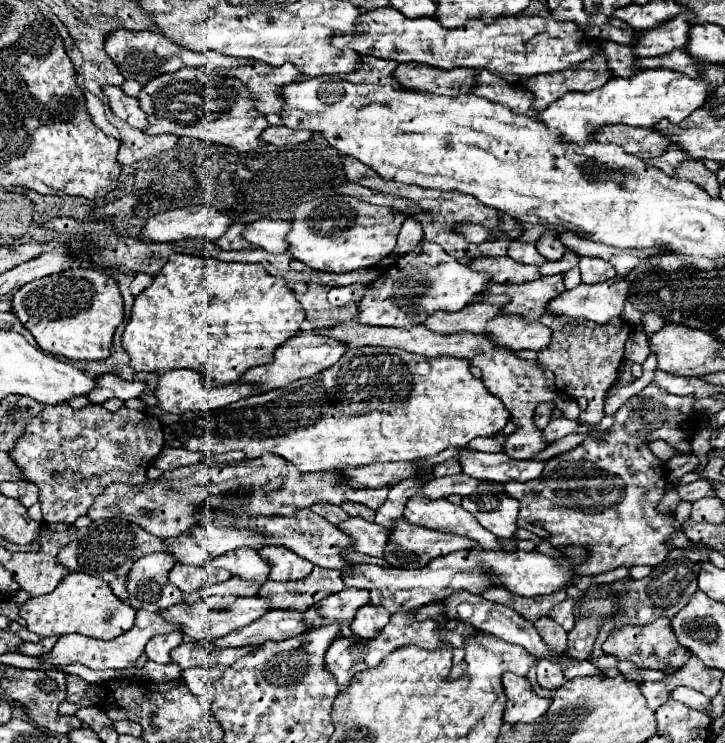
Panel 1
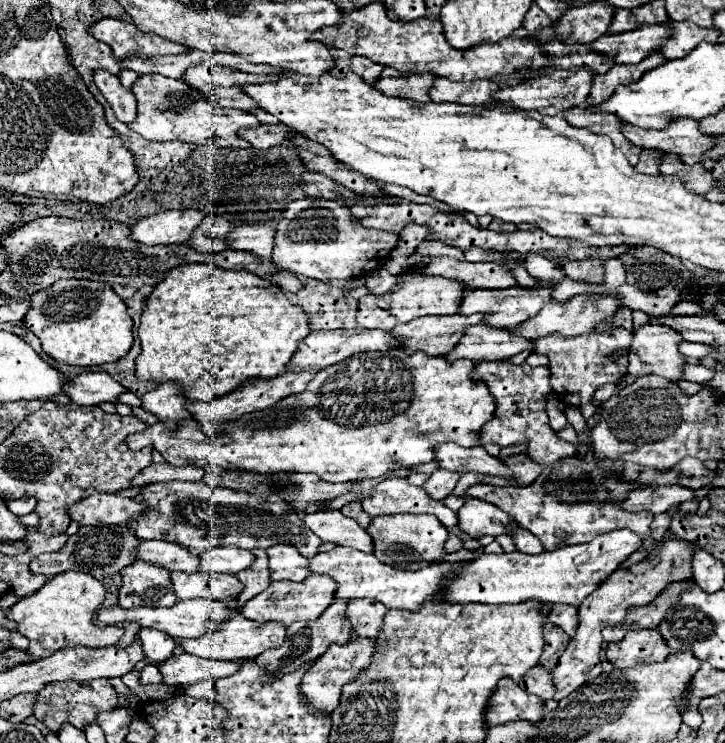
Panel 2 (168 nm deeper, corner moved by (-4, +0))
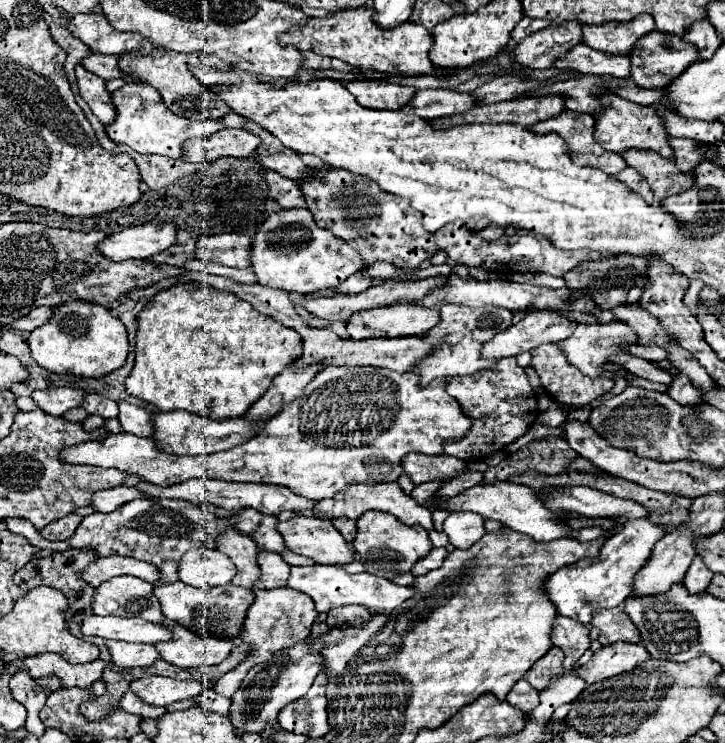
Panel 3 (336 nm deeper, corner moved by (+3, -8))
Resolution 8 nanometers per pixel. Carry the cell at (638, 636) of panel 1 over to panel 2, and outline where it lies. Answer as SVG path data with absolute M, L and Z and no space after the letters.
M630 630L622 642L608 644L606 660L616 668L630 668L640 662L660 662L670 652L656 630Z

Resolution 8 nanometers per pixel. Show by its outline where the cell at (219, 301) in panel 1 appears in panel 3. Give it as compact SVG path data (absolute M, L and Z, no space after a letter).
M177 282L171 288L165 288L161 292L157 292L139 312L139 324L137 324L137 344L135 344L135 366L131 370L131 374L125 380L127 392L131 396L137 396L149 404L155 404L159 410L163 412L171 412L171 410L187 410L187 412L195 412L201 416L209 416L211 420L223 420L223 418L233 418L233 416L241 416L245 414L251 404L255 400L259 400L269 384L273 382L273 378L293 360L297 360L301 356L301 336L297 336L297 332L293 332L293 328L283 326L281 322L257 312L249 302L237 298L231 292L223 292L223 290L215 290L209 284L201 284L201 282Z

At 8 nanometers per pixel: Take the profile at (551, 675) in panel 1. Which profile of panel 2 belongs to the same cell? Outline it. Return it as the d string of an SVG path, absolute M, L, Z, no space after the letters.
M536 666L524 674L524 678L518 682L520 688L524 688L530 694L540 696L540 700L550 700L556 692L552 684L552 674L546 672L542 666Z

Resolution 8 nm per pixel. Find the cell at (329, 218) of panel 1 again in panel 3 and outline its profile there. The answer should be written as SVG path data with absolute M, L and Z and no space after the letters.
M289 208L271 214L253 238L251 268L263 286L297 294L313 294L321 288L339 286L365 266L367 264L361 254L349 248L345 240L333 236L331 230L321 228L307 208Z

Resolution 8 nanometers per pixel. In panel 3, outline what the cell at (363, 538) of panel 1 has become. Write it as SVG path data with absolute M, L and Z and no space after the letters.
M299 516L279 522L277 530L291 552L311 556L319 564L349 564L355 558L353 546L327 518Z

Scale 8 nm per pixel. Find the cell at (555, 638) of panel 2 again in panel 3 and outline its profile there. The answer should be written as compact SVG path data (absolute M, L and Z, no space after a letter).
M553 646L543 658L539 658L531 670L525 674L525 680L535 688L535 690L543 690L545 684L549 684L549 678L553 678L555 674L563 672L563 652L561 648Z

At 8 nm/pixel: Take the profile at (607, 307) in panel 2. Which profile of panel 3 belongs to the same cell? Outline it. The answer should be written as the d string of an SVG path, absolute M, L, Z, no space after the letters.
M533 312L521 318L517 324L497 334L483 344L485 358L517 356L519 352L533 350L547 342L561 342L569 338L577 328L577 322L557 312Z

